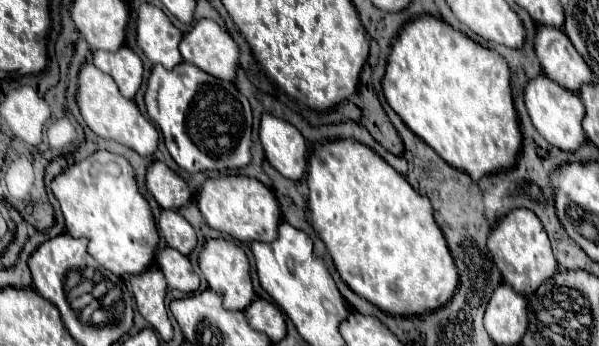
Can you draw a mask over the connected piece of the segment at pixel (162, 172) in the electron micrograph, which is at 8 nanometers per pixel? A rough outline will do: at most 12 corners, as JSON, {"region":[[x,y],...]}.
{"region":[[165,163],[147,169],[147,189],[161,209],[181,209],[191,191]]}

